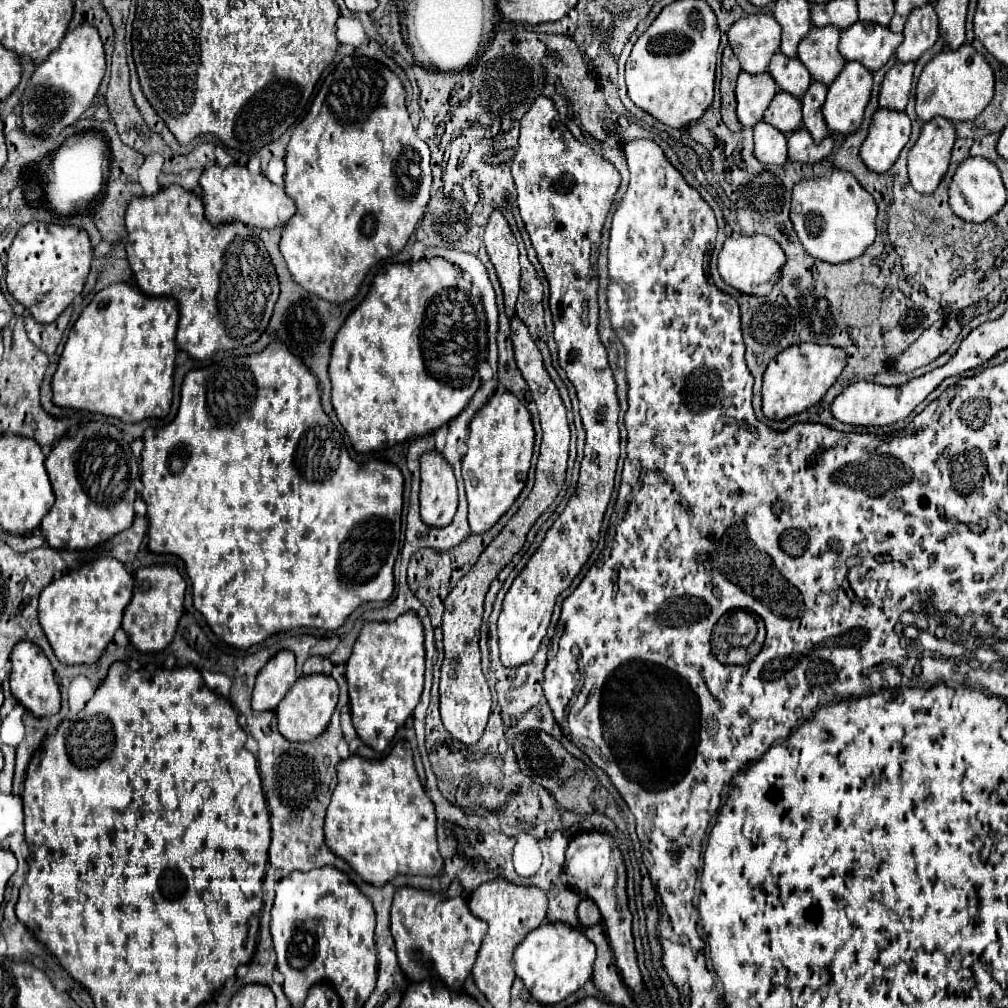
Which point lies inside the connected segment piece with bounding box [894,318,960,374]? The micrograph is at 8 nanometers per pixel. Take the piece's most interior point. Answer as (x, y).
(936, 340)

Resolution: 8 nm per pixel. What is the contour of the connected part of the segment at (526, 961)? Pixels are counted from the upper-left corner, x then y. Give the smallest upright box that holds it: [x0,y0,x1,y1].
[514,922,596,1004]

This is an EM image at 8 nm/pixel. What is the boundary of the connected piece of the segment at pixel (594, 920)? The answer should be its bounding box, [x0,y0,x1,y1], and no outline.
[578,900,602,926]

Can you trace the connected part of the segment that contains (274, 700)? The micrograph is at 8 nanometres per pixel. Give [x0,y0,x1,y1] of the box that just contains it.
[252,650,296,710]

